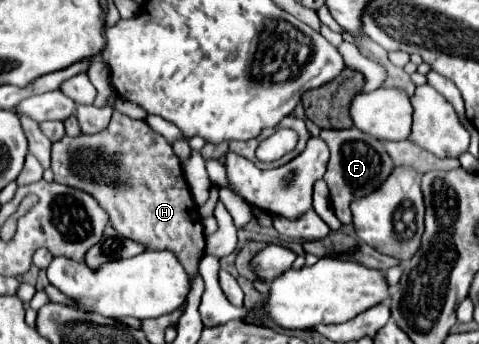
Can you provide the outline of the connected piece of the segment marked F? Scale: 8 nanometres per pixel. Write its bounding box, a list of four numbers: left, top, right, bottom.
[321,126,393,224]

